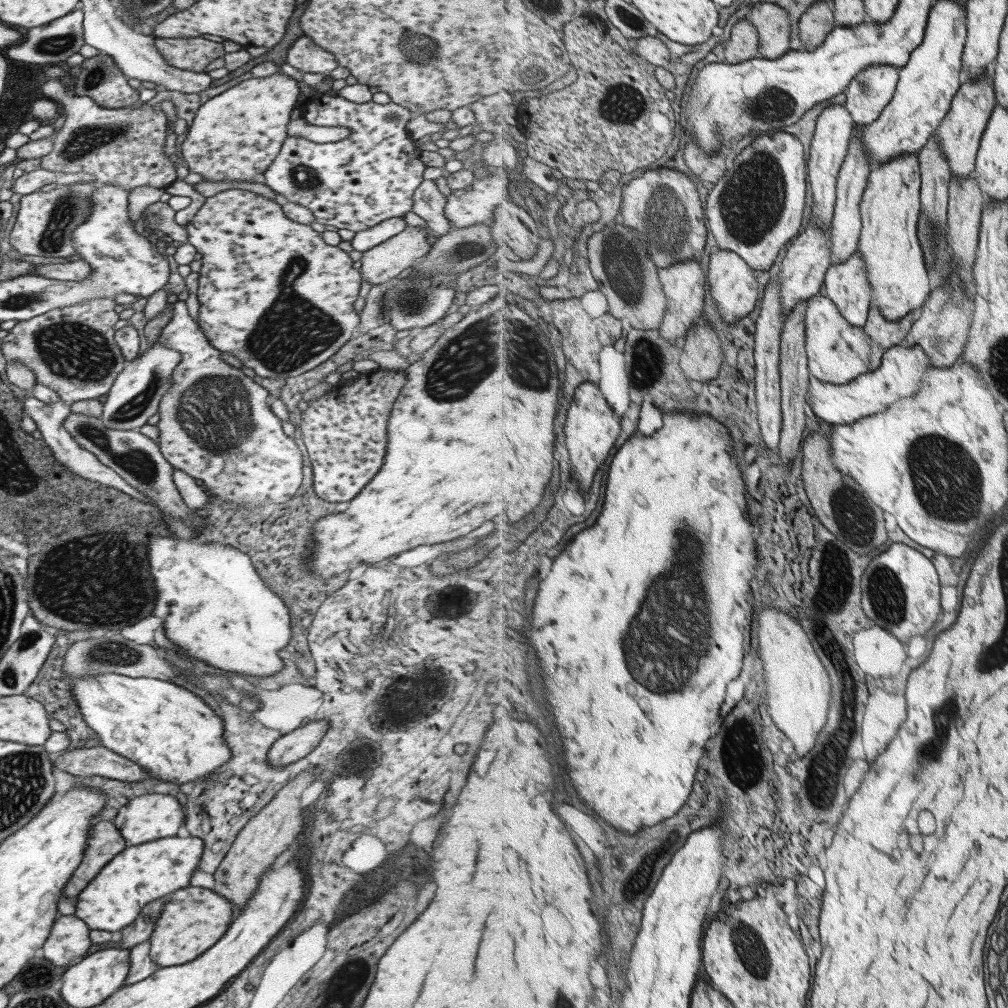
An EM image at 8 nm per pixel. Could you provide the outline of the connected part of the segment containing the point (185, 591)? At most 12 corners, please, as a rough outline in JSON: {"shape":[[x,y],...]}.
{"shape":[[165,534],[147,546],[165,638],[269,676],[283,601],[245,554]]}

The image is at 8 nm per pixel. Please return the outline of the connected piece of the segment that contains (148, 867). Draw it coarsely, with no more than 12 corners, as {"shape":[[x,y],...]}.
{"shape":[[200,838],[125,847],[77,895],[75,916],[116,935],[185,888]]}

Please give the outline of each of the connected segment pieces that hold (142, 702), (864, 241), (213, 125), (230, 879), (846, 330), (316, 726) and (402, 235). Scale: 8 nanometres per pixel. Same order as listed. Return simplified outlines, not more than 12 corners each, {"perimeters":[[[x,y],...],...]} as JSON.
{"perimeters":[[[73,677],[99,744],[179,786],[231,758],[172,682]],[[921,162],[873,168],[858,252],[890,321],[936,284],[920,243]],[[282,72],[195,112],[181,158],[203,182],[253,183],[299,96]],[[307,768],[242,826],[211,889],[245,908],[277,855],[303,835]],[[831,298],[807,301],[809,368],[849,384],[872,370],[872,340]],[[313,719],[277,737],[267,764],[305,758],[328,729]],[[427,226],[403,231],[362,252],[360,279],[382,285],[430,250]]]}

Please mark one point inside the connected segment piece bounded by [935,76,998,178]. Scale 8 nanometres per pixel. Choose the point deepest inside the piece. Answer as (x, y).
(961, 132)

